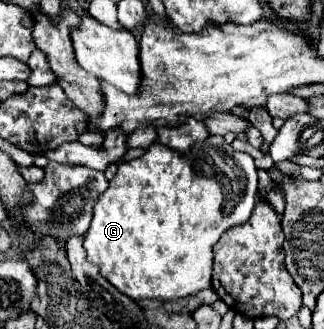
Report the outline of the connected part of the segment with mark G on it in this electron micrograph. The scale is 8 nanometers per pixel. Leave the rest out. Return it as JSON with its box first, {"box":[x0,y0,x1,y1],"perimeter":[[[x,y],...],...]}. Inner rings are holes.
{"box":[84,136,258,300],"perimeter":[[[208,136],[204,142],[196,142],[188,154],[152,144],[140,158],[120,162],[108,190],[98,198],[92,224],[84,236],[88,262],[100,266],[102,276],[132,300],[174,300],[192,296],[210,288],[212,246],[226,230],[250,218],[256,198],[258,170],[254,158],[246,152],[236,152],[224,136]]]}

